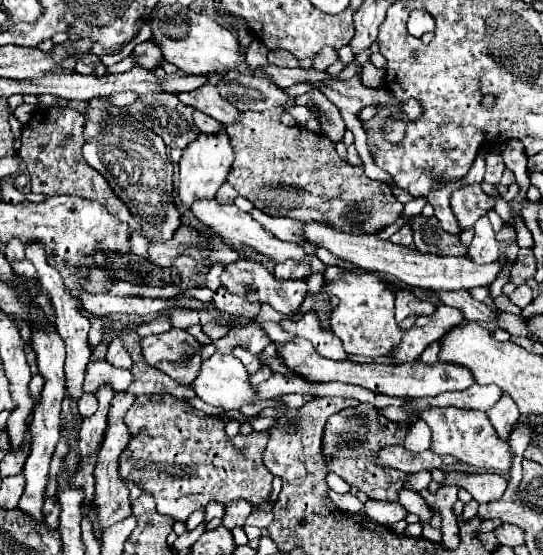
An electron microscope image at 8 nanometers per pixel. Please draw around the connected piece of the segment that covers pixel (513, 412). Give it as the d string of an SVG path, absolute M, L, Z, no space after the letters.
M502 393L500 403L492 405L492 407L486 411L486 415L488 415L490 423L494 425L496 433L500 435L500 439L508 439L508 435L510 435L510 431L512 431L512 423L516 423L516 419L520 417L520 411L518 411L516 403L512 403L512 397Z

